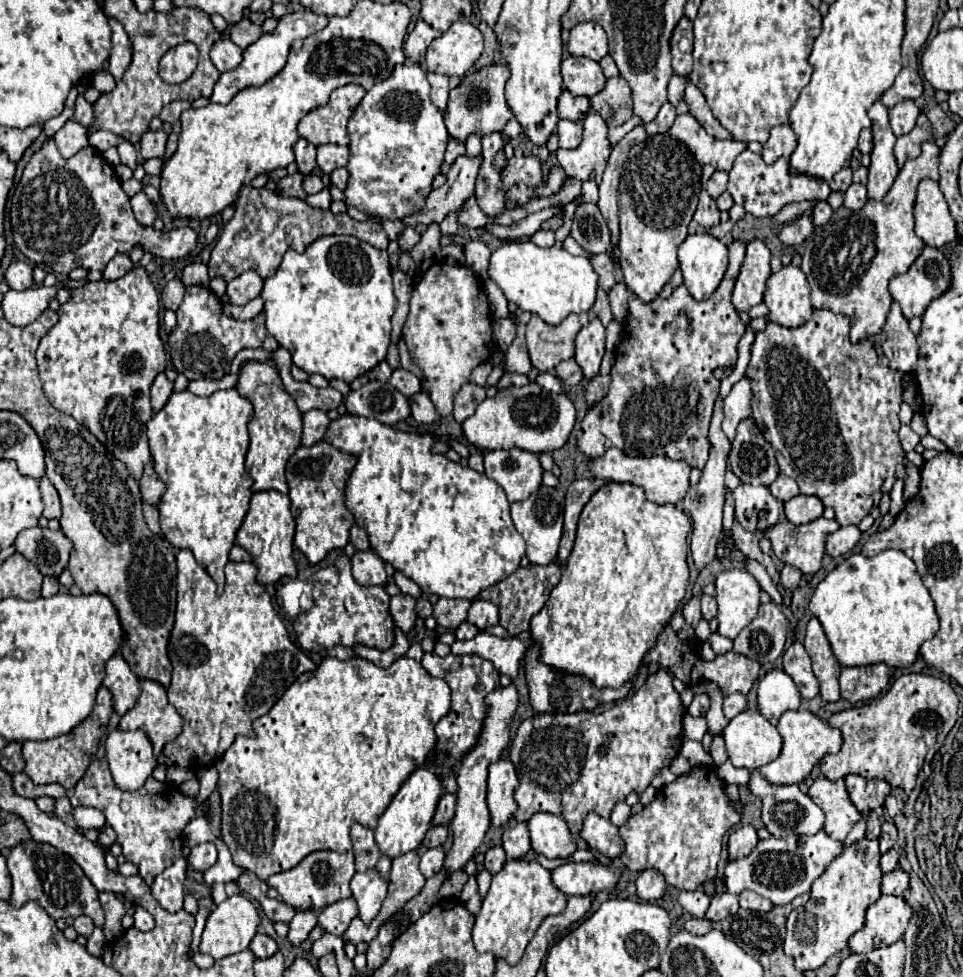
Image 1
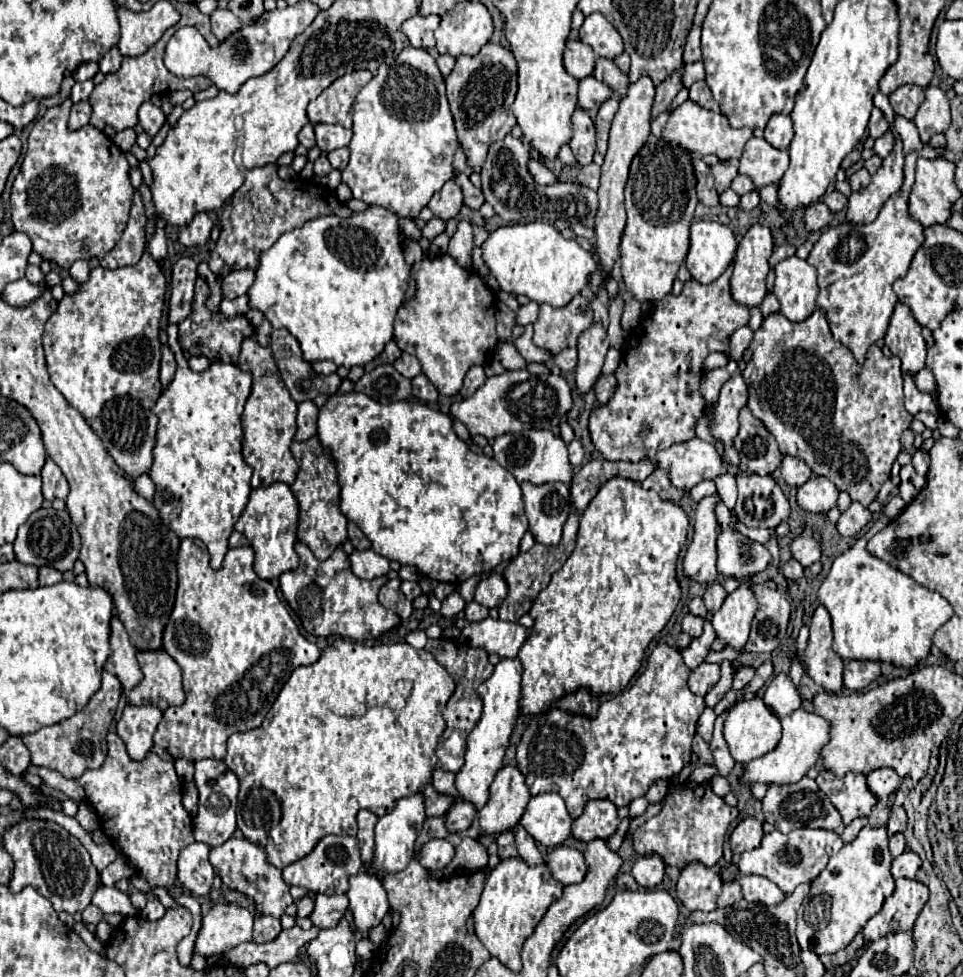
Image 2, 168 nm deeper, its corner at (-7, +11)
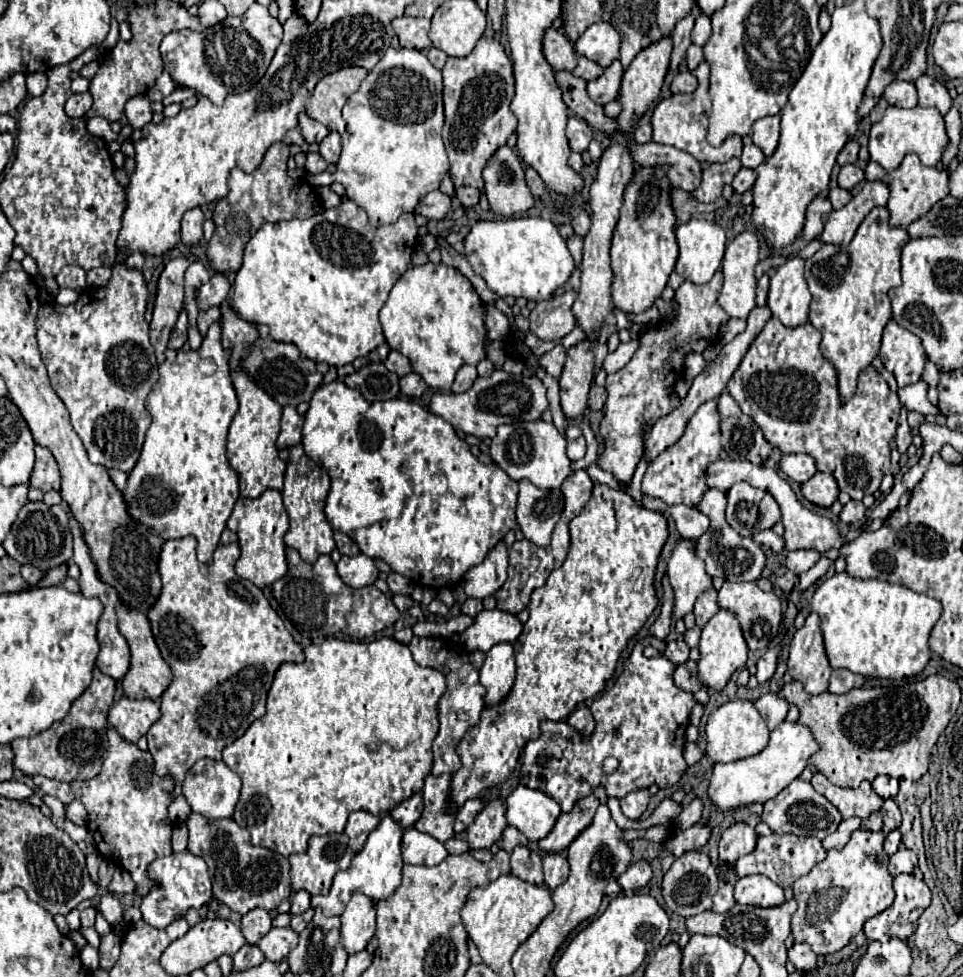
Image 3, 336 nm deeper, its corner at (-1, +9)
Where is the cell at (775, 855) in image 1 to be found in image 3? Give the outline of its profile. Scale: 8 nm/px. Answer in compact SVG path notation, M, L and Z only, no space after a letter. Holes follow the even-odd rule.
M771 833L769 837L759 837L755 851L749 855L743 855L735 863L735 871L739 877L747 875L765 875L773 883L777 883L783 889L789 889L799 877L807 875L817 863L821 863L827 857L827 849L823 847L821 839L815 837L801 837L801 835L779 835Z

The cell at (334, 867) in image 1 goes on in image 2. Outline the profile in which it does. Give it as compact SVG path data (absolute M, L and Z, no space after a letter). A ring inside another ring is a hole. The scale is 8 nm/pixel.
M327 835L323 837L315 849L305 855L303 859L287 865L283 869L283 879L289 885L299 885L315 893L325 893L325 895L341 895L347 893L347 881L351 875L357 875L363 869L363 861L359 857L359 847L355 837L337 837L337 835Z

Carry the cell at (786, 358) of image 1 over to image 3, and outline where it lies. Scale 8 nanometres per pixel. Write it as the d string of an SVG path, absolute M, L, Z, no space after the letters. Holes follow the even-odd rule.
M771 317L763 331L755 337L749 351L745 353L741 365L729 379L727 391L739 403L745 415L751 415L753 421L765 433L765 439L777 447L781 453L807 453L815 459L817 471L831 473L841 491L845 491L851 499L861 501L865 495L865 487L869 483L869 495L873 495L885 471L889 471L889 455L891 455L891 441L895 439L897 419L899 419L899 397L881 377L881 373L869 365L859 375L857 393L841 401L839 397L839 381L835 375L835 367L827 363L821 349L821 335L815 327L807 321L799 327L785 327L777 317Z

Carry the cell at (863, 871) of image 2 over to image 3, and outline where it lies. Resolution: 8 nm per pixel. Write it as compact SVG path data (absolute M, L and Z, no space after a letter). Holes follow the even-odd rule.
M857 829L857 831L853 831L849 843L841 851L831 849L825 861L817 863L811 869L811 873L807 873L805 877L801 877L793 883L793 897L797 899L799 907L791 919L791 935L795 937L797 943L801 943L801 941L809 943L817 955L835 953L835 951L843 949L863 929L863 923L867 919L871 919L873 915L891 907L891 903L895 899L895 891L891 885L893 877L887 873L889 855L883 851L883 841L885 841L885 835L881 831L873 833L873 831Z

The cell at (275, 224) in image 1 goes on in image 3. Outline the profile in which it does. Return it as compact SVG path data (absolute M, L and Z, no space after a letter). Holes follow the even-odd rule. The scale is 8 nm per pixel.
M275 143L265 153L263 163L253 173L243 173L241 169L231 171L229 195L219 199L213 211L215 233L207 245L209 267L215 273L235 273L243 263L243 247L247 239L259 231L263 223L277 223L289 219L309 219L321 211L319 195L307 181L295 181L287 175L289 147L285 143Z

